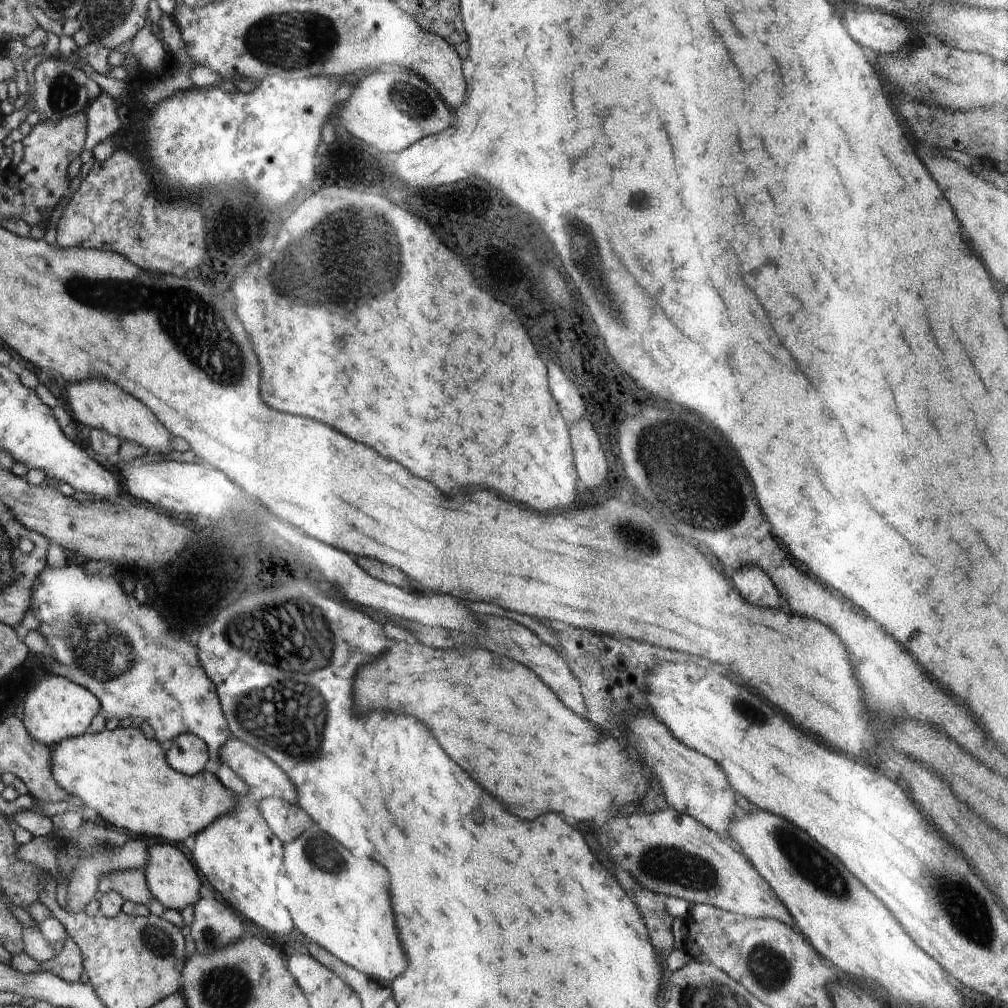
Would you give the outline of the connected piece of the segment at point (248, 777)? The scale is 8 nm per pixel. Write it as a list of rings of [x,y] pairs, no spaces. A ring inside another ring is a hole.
[[[230,736],[221,746],[219,760],[228,765],[230,770],[233,770],[248,785],[249,792],[252,792],[257,800],[261,801],[268,797],[278,797],[289,803],[297,802],[298,793],[288,775],[270,758],[264,756],[264,754],[249,744],[238,740],[234,736]]]

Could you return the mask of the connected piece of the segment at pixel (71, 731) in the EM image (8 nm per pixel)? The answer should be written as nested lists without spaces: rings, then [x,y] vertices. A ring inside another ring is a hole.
[[[46,675],[26,695],[23,723],[39,743],[54,746],[78,735],[86,734],[92,718],[100,713],[101,701],[93,692],[74,681],[58,675]]]

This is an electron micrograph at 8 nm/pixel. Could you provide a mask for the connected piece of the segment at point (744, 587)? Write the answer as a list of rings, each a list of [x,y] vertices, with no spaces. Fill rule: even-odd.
[[[744,566],[736,570],[732,574],[732,580],[746,602],[766,608],[778,608],[778,592],[774,584],[768,580],[768,576],[760,572],[758,566]]]

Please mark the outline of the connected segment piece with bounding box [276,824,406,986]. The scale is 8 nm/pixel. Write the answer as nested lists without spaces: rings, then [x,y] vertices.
[[[314,824],[294,842],[284,844],[284,872],[280,874],[278,884],[278,900],[292,914],[294,926],[310,940],[326,948],[330,954],[346,962],[348,966],[358,968],[360,972],[376,978],[382,984],[390,984],[396,976],[400,976],[406,968],[406,956],[402,952],[402,944],[398,938],[398,930],[394,924],[390,894],[388,894],[388,876],[386,868],[372,860],[370,856],[354,858],[342,844],[334,838],[326,836]]]

